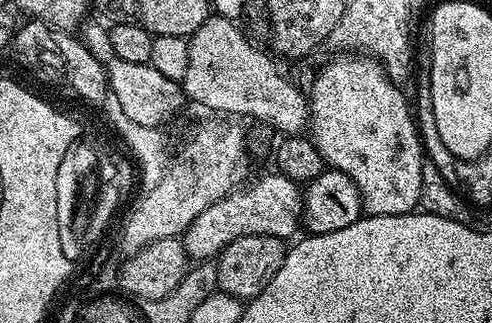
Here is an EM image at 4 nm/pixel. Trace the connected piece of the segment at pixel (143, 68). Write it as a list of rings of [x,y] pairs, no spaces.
[[[92,21],[81,29],[81,40],[96,60],[104,64],[109,76],[109,88],[122,113],[132,126],[159,129],[169,122],[187,103],[182,84],[175,79],[163,76],[149,63],[123,61],[111,46],[108,30]]]

